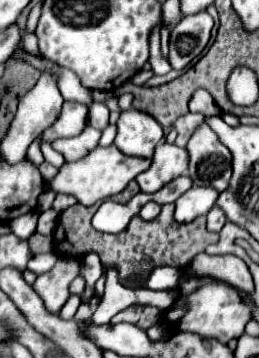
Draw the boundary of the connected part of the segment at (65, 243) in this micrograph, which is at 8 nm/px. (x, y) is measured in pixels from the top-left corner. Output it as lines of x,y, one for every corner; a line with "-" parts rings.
100,202
97,206
81,206
75,204
67,208
65,212
59,214
57,228
53,232
53,250
61,258
69,260
81,260
85,254
95,252
101,258
101,264
105,272
109,268
117,268
119,272
119,282
127,286
129,276
139,276
147,274
149,270
155,270
157,266
173,266
173,268
185,268
189,262
205,250
205,246
213,244
219,240
217,234
207,230
207,244
205,244
205,216
189,222
189,224
179,224
173,220
173,204
163,206
161,214
153,222
145,222
139,216
133,216
129,226
119,232
119,234
103,234
93,230
91,218
97,212

